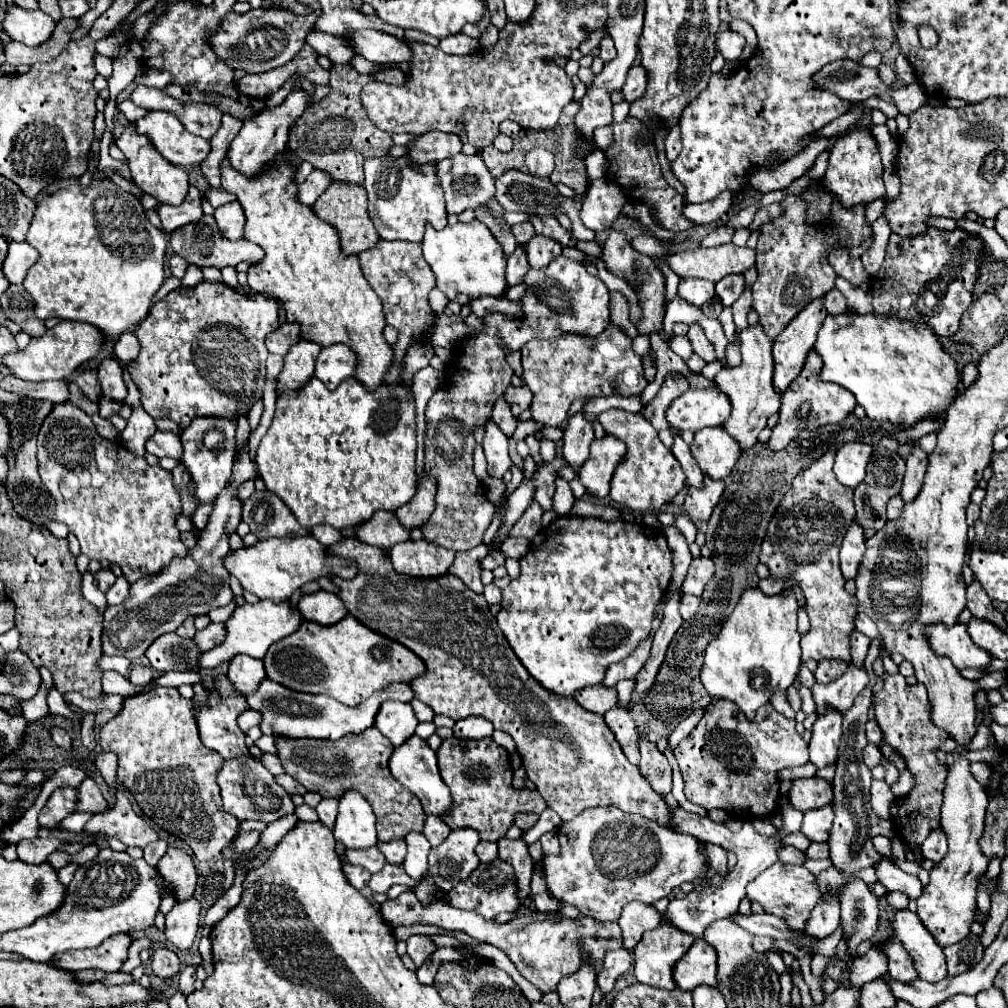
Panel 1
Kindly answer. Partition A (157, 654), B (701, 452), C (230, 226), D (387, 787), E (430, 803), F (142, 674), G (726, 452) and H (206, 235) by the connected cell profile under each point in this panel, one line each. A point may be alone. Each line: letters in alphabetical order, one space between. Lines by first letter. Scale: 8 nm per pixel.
A
B G
C
D
E
F
H

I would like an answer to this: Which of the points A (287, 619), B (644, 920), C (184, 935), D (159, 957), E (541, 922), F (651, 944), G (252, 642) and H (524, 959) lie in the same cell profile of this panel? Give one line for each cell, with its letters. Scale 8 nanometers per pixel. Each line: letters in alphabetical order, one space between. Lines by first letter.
A G
B
C
D
E H
F

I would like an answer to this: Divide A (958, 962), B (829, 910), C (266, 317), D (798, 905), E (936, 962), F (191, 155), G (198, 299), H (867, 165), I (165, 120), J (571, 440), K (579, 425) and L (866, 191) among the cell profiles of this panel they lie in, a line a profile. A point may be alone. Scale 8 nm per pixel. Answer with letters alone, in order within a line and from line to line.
A
B
C G
D
E
F I
H L
J K

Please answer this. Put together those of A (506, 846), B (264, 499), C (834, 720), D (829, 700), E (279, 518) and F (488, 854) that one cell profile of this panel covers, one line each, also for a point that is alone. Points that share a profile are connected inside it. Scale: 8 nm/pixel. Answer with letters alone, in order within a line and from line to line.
A
B E
C
D
F

